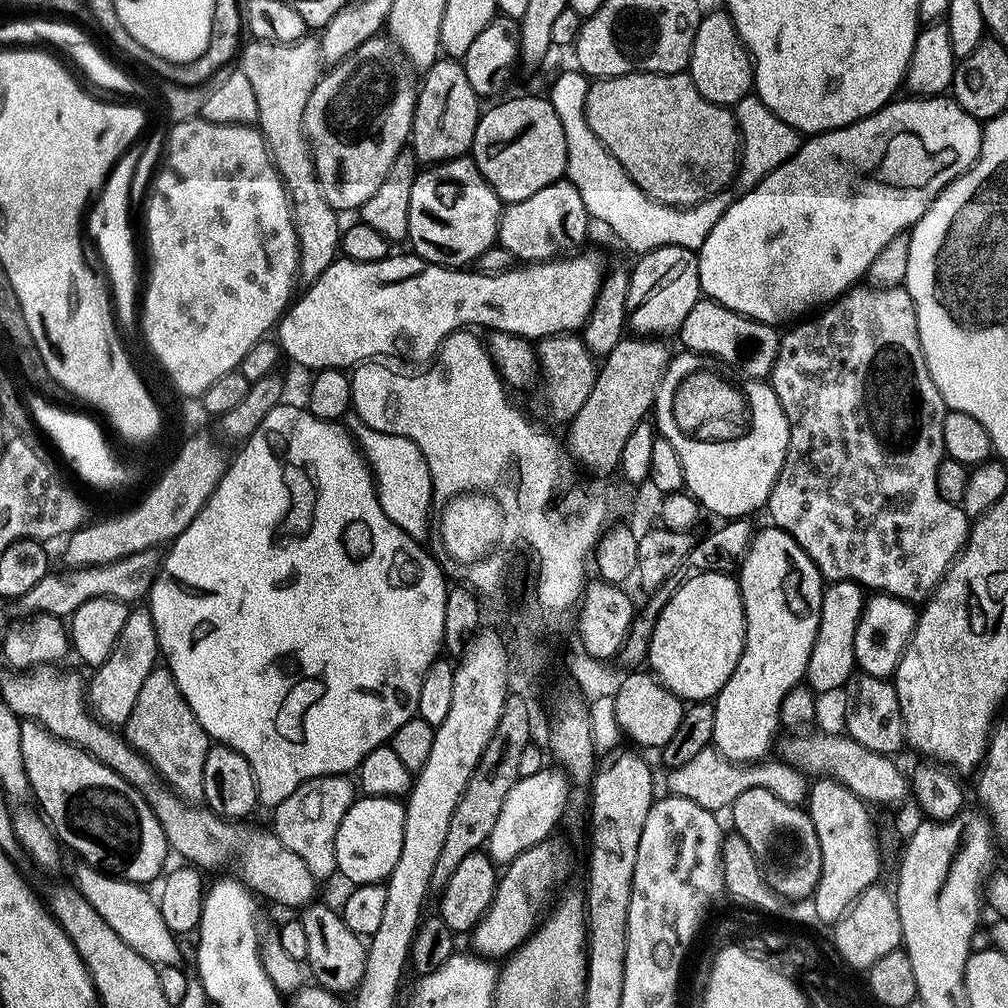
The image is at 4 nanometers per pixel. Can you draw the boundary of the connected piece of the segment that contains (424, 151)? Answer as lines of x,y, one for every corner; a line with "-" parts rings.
456,58
436,59
423,73
418,89
410,137
412,155
424,166
468,156
482,115
482,100
476,95
470,82
466,82
463,63

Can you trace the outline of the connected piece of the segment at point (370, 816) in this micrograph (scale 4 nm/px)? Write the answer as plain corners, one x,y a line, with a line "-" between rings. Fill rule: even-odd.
364,794
353,800
350,810
346,810
346,818
342,818
342,826
338,826
336,866
339,875
344,875
352,886
369,883
373,876
368,868
374,867
375,864
387,865
394,856
393,849
384,848
380,840
398,842
403,833
404,804
399,799

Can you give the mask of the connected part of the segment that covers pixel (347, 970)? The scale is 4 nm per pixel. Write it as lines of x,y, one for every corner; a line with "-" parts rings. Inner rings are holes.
313,902
299,913
302,930
306,930
306,961
307,971
317,985
335,994
355,993
362,982
364,967
368,961
366,944
361,937
346,926
343,915
332,908
327,908
321,902
-
313,976
313,978
312,978

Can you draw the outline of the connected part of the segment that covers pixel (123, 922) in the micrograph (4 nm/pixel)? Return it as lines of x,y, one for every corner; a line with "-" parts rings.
80,866
74,879
74,887
102,914
106,926
126,942
126,946
133,948
142,958
152,964
165,968
174,968
181,963
180,944
177,933
169,930
166,922
162,922
159,903
148,893
147,887
131,884
129,880
122,880
118,876
109,874
96,866

